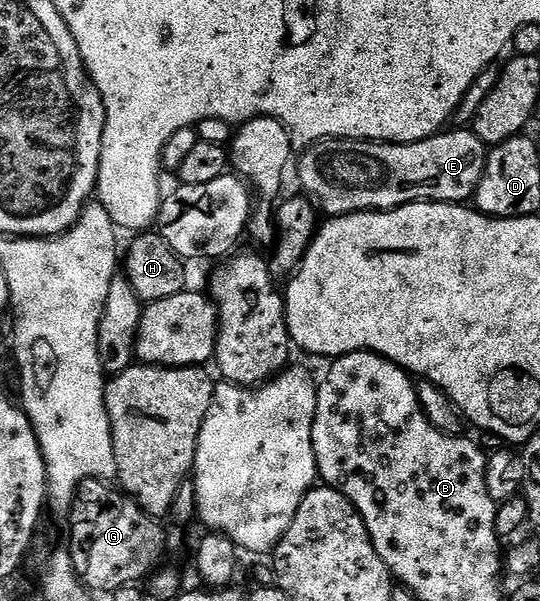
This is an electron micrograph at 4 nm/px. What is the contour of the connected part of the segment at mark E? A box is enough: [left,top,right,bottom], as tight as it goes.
[299,127,488,218]

